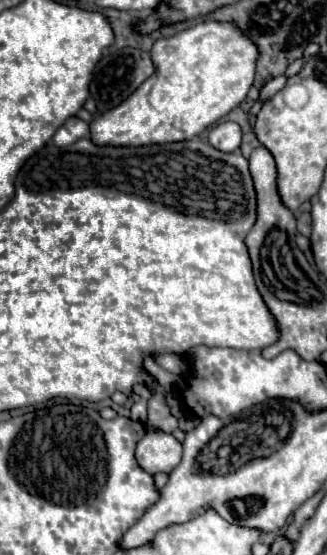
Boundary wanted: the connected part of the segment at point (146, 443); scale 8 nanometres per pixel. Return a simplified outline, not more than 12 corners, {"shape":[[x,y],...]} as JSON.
{"shape":[[147,433],[135,449],[141,469],[169,473],[181,443],[169,433]]}

